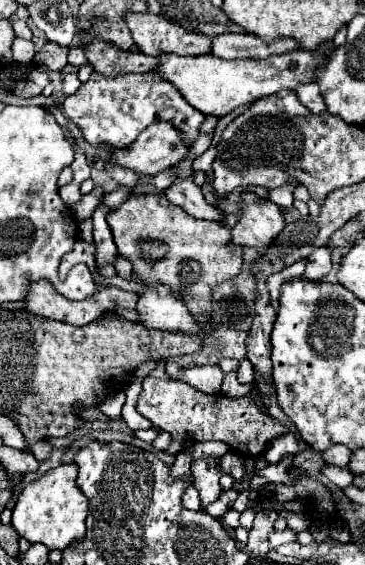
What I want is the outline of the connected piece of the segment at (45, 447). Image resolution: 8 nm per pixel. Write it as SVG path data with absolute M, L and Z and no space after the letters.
M38 442L38 444L32 446L32 452L34 452L34 456L36 456L40 462L44 462L44 460L50 458L52 444L50 444L50 442Z

